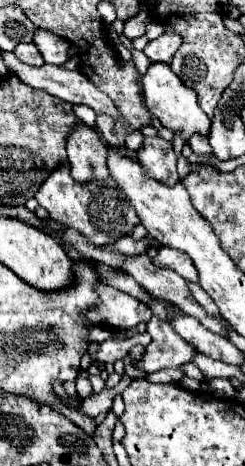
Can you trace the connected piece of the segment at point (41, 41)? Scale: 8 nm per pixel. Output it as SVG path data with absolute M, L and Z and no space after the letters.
M39 28L35 32L35 46L39 48L39 52L47 64L63 66L69 60L69 42L61 36L55 36L53 32Z

